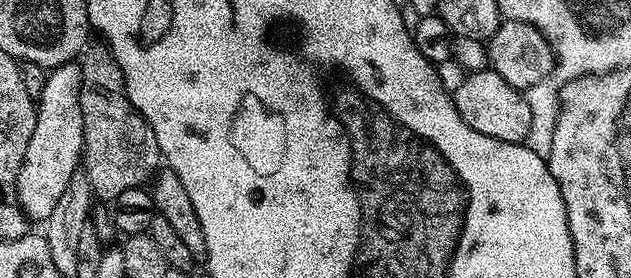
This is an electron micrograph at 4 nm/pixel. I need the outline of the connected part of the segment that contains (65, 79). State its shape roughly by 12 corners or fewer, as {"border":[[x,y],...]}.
{"border":[[51,69],[16,183],[29,221],[50,218],[81,167],[80,69]]}

